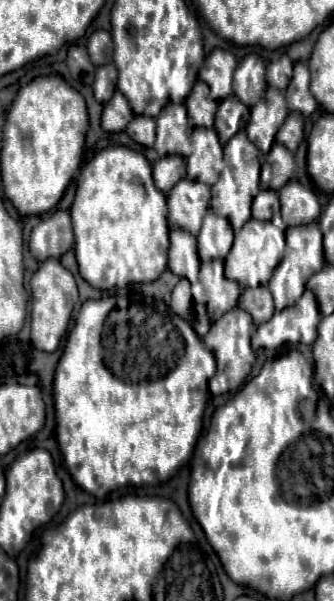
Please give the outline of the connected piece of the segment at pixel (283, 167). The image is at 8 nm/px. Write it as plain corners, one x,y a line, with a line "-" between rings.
275,143
264,156
261,165
260,187
262,189
281,189
295,173
295,157
285,147

